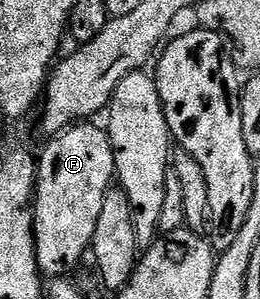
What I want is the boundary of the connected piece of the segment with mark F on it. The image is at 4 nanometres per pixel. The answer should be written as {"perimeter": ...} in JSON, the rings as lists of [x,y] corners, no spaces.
{"perimeter":[[[76,123],[52,136],[51,141],[37,157],[37,176],[35,179],[35,250],[40,274],[51,279],[59,279],[82,259],[88,256],[91,241],[97,230],[106,197],[116,180],[115,148],[111,145],[110,135],[106,128],[91,125],[95,123]]]}

